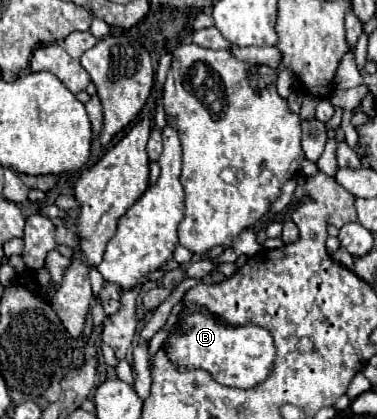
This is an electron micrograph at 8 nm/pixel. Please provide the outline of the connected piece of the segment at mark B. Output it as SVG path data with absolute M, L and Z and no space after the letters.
M189 304L181 308L179 322L165 338L165 350L177 370L207 370L219 384L249 390L263 384L275 366L275 344L263 326L231 326L213 316L207 308Z

